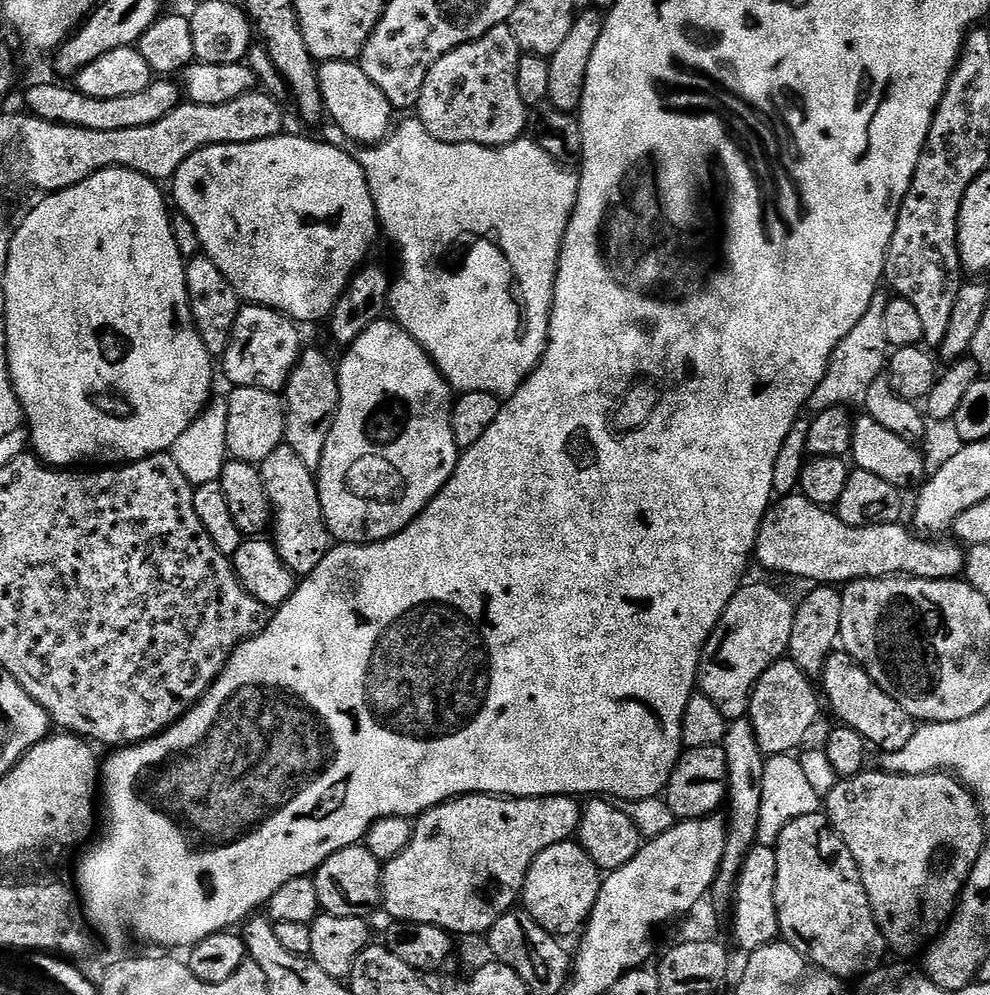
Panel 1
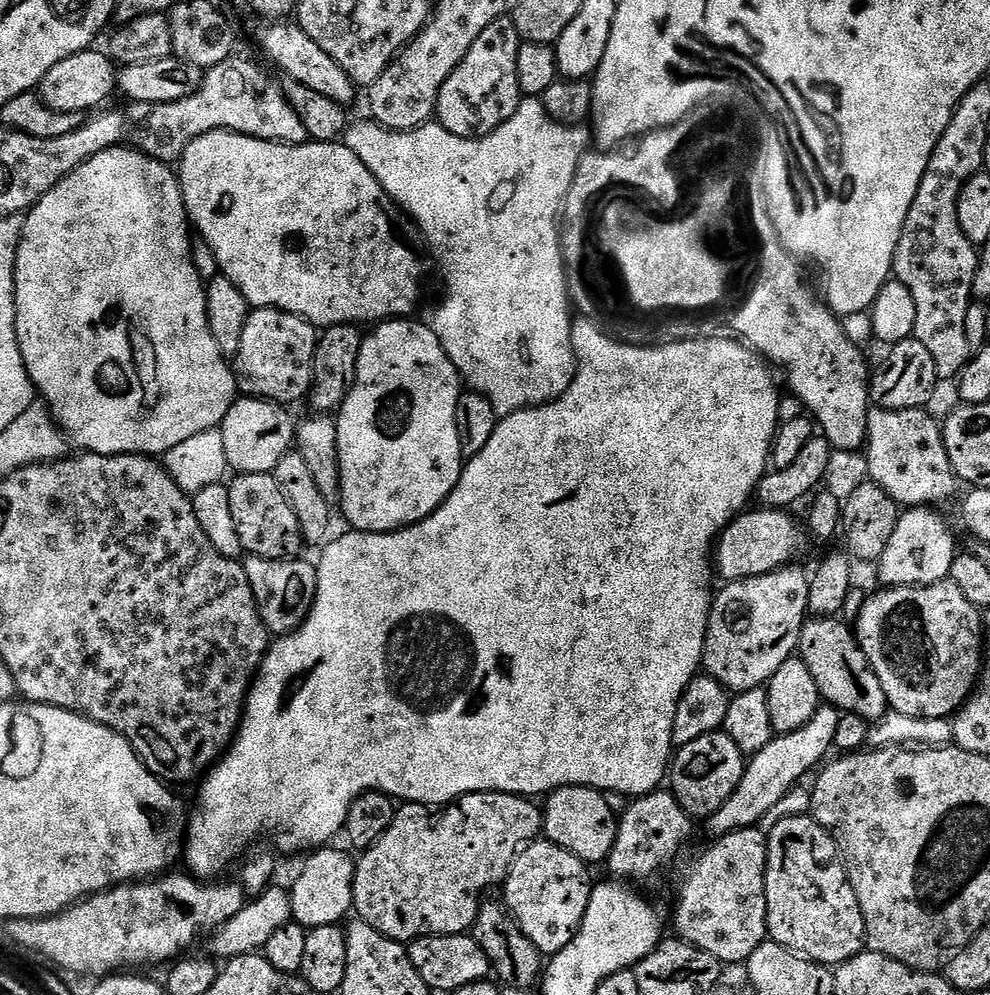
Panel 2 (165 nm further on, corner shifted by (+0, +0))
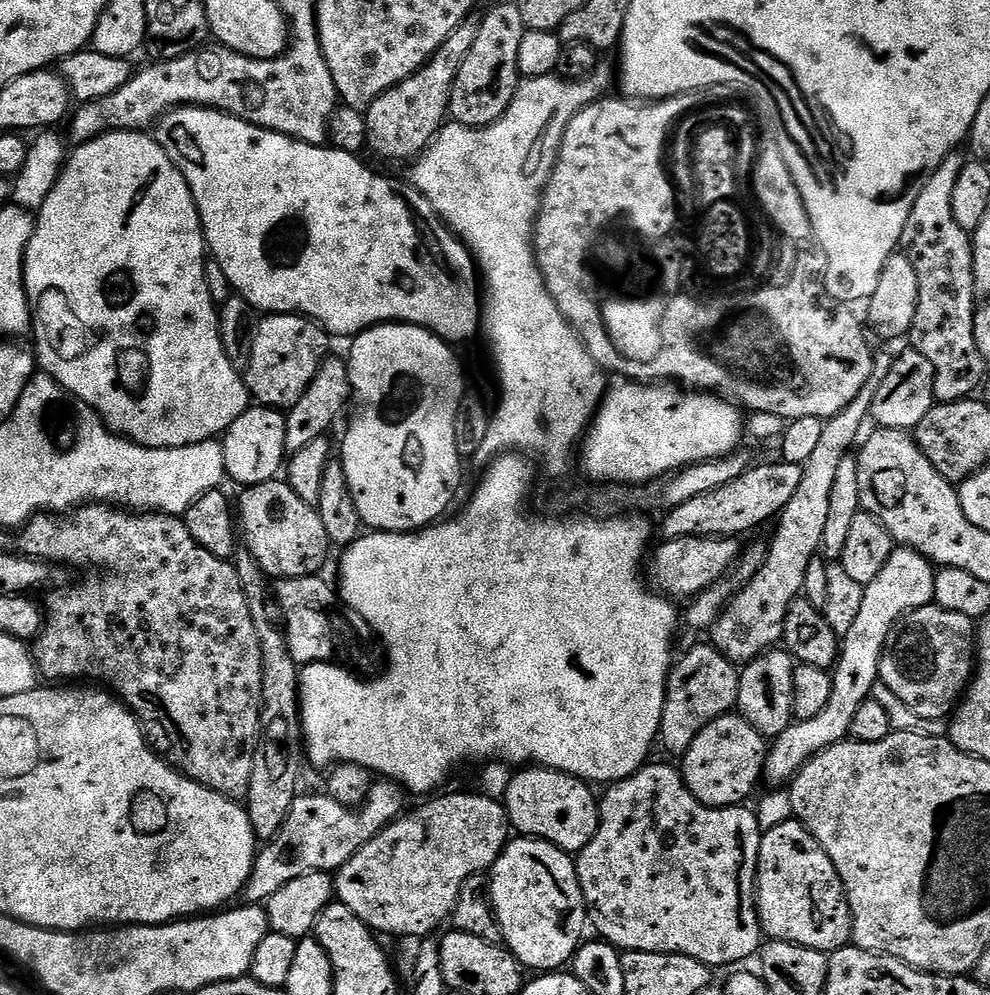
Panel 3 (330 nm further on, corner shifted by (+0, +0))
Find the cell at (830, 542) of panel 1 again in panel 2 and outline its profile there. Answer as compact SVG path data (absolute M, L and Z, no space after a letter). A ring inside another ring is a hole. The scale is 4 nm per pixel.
M761 507L760 512L752 512L753 510L745 510L730 522L730 526L726 526L724 533L720 535L720 539L716 541L714 549L714 568L718 573L721 581L731 582L734 580L745 580L746 578L754 578L761 576L767 572L777 572L780 568L787 568L804 552L804 547L810 544L809 537L806 535L805 529L798 521L792 517L787 511L778 508Z

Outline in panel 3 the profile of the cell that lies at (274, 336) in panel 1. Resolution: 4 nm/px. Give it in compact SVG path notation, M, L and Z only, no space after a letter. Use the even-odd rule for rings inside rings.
M268 314L264 321L255 325L252 334L252 349L248 364L242 369L244 385L248 387L248 395L257 405L277 410L287 410L306 394L312 379L318 374L320 363L329 355L329 333L314 320L299 314Z

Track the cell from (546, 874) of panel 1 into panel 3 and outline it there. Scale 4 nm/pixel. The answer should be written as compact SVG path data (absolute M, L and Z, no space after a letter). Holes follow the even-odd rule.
M512 838L504 846L504 852L501 854L496 863L490 869L490 892L492 888L492 896L490 895L490 903L493 912L496 914L496 921L500 927L500 935L503 943L506 945L509 952L520 961L525 969L533 968L533 973L547 974L563 969L565 965L571 961L572 957L576 955L577 948L580 947L584 936L584 924L589 923L588 910L584 906L584 895L582 894L582 886L578 882L578 874L576 873L575 859L569 853L563 852L558 846L554 846L545 840L533 840L531 838Z

